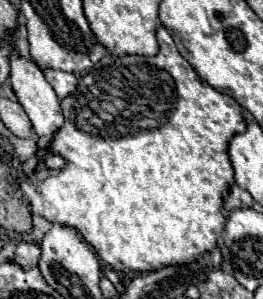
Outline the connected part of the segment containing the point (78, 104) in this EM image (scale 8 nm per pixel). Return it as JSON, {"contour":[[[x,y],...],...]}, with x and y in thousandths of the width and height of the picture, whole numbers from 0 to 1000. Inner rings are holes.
{"contour":[[[601,87],[593,134],[608,154],[593,187],[449,187],[297,268],[289,308],[228,334],[243,421],[205,448],[175,502],[137,508],[152,548],[129,562],[129,582],[68,622],[129,722],[289,763],[357,843],[441,910],[715,883],[829,816],[859,749],[844,669],[859,629],[890,609],[867,475],[890,448],[935,435],[913,348],[814,301],[738,241],[684,187],[624,87]],[[175,515],[228,522],[251,555],[228,569],[175,562],[160,542]]]}

